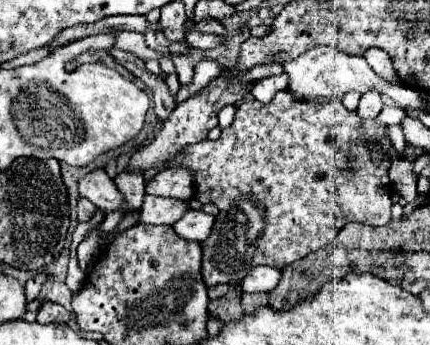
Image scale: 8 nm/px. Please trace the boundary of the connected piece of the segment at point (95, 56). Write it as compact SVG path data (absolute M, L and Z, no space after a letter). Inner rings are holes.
M87 50L87 52L79 54L79 56L67 66L67 70L75 70L75 68L77 68L79 64L83 64L83 62L103 62L105 66L109 66L109 68L113 68L113 70L119 70L125 78L135 80L135 76L133 76L129 70L125 70L121 64L117 64L107 50Z

